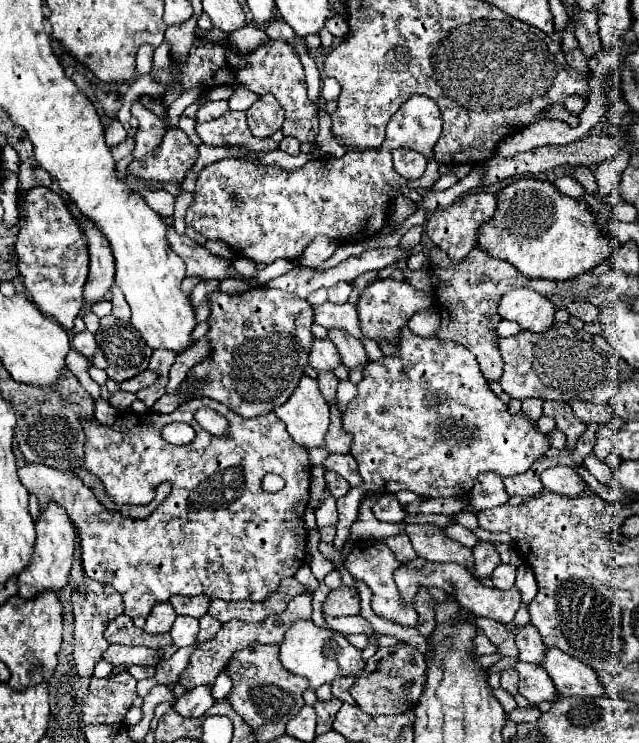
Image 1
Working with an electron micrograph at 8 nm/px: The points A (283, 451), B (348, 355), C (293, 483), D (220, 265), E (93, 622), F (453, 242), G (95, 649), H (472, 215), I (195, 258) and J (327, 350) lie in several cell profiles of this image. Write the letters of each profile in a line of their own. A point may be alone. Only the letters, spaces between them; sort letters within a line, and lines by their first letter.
A C
B
D I
E G
F H
J

